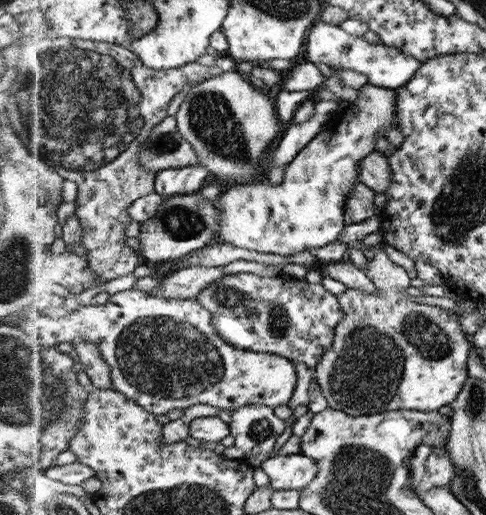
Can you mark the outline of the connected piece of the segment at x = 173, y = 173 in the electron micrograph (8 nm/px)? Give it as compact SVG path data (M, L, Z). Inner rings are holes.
M203 164L164 170L158 173L157 192L166 197L199 193L205 186L211 171Z

